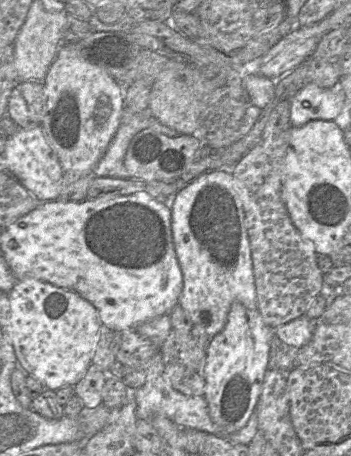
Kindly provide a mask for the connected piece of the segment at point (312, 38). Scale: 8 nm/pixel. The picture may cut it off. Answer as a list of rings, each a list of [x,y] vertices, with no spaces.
[[[328,16],[319,22],[296,28],[261,57],[244,64],[249,74],[273,79],[296,68],[315,51],[329,30]]]

